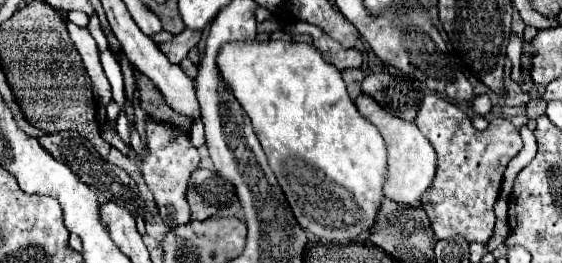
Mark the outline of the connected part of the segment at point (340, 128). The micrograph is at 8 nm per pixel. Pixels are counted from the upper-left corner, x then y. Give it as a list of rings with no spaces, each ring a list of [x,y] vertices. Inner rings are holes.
[[[253,41],[253,45],[225,45],[225,49],[221,49],[221,57],[217,57],[217,65],[221,65],[221,75],[229,81],[229,85],[233,85],[233,93],[237,93],[237,101],[241,101],[241,107],[249,113],[251,123],[253,123],[253,131],[267,155],[269,167],[275,173],[299,225],[315,239],[319,239],[321,243],[339,243],[339,245],[347,245],[347,243],[363,243],[367,241],[379,209],[381,209],[381,201],[385,197],[383,187],[387,181],[387,149],[385,149],[385,141],[381,137],[381,133],[377,131],[375,125],[371,125],[365,117],[361,117],[361,113],[357,111],[355,103],[349,99],[349,93],[345,89],[343,77],[341,73],[329,65],[321,53],[309,45],[309,43],[283,43],[283,41],[269,41],[269,43],[259,43]]]

